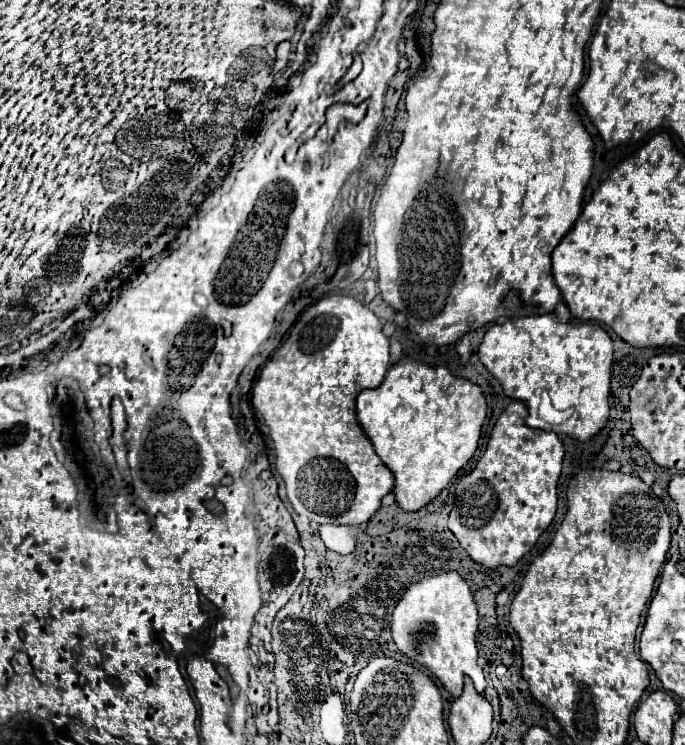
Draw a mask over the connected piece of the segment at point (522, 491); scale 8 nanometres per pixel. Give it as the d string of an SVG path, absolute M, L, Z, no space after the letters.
M514 401L504 409L490 433L488 447L478 465L456 485L454 507L448 517L448 529L454 533L470 559L488 569L496 569L500 565L514 567L534 547L556 515L556 485L562 471L564 447L556 433L530 429L524 423L526 413L528 409L520 401Z

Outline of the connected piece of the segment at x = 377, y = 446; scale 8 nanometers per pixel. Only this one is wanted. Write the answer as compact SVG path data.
M402 357L380 387L364 389L358 395L356 415L374 451L394 475L392 493L398 507L414 513L432 503L472 459L486 419L486 399L478 385L452 375L446 365L434 371Z

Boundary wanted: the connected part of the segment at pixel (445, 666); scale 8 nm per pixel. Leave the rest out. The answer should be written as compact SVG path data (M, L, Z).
M456 571L434 575L410 585L392 611L390 631L398 651L410 661L426 667L426 671L452 695L452 699L460 697L464 677L470 677L476 691L484 693L486 679L478 665L476 649L478 609L470 587Z

